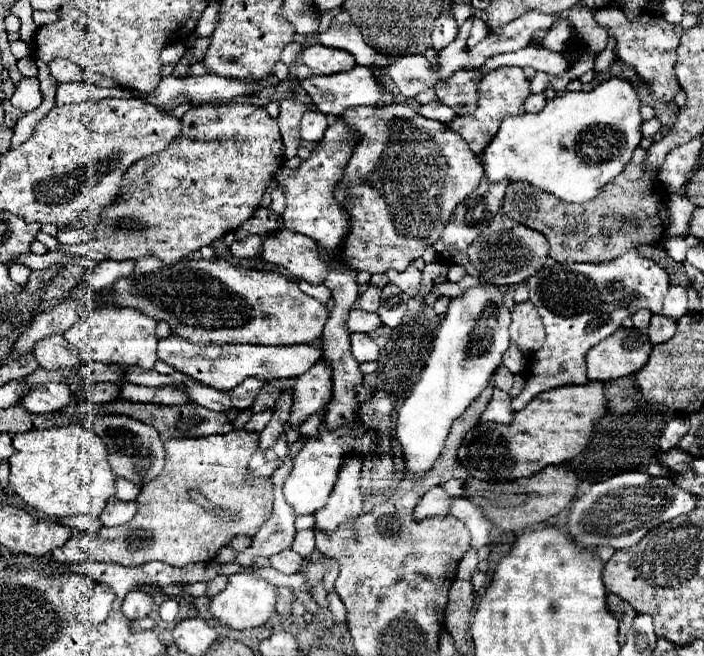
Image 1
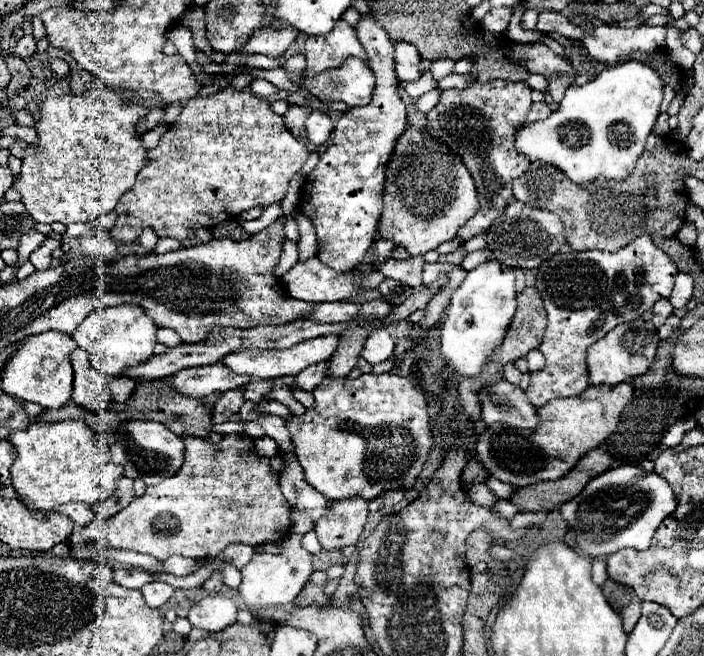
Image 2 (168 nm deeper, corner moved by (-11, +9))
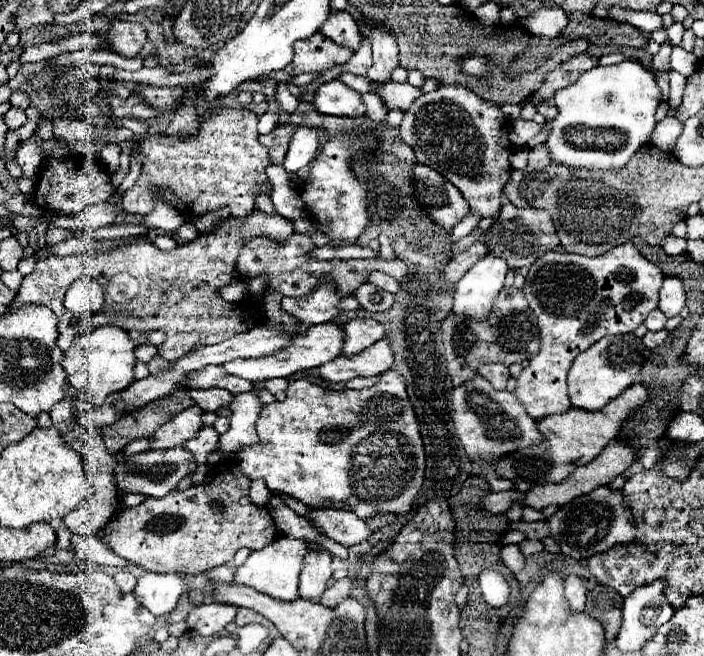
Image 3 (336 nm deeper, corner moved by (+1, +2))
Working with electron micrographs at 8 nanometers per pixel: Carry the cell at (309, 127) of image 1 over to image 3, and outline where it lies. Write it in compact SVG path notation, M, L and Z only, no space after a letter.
M298 127L284 159L286 173L298 173L302 167L310 165L316 159L318 149L320 149L318 133L310 127Z

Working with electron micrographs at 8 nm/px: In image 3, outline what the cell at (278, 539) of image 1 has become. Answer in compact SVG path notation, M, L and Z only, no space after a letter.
M144 573L138 579L134 595L136 595L138 603L142 603L150 613L160 617L160 615L170 613L176 607L178 597L184 591L186 591L184 577L180 577L176 573L168 573L168 575Z

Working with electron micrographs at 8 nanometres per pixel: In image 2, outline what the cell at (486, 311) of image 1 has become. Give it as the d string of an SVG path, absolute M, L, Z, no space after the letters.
M484 262L468 272L466 280L454 292L446 320L440 328L442 342L440 352L446 364L452 368L452 380L458 384L462 378L476 378L484 370L488 358L504 342L504 332L516 312L516 290L514 290L514 268L502 266L500 262Z

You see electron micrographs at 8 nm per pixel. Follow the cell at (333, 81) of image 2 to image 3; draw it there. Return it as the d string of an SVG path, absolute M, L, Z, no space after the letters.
M338 79L323 83L315 92L312 101L318 113L334 115L334 117L364 117L366 109L362 103L362 95L354 89L346 87Z

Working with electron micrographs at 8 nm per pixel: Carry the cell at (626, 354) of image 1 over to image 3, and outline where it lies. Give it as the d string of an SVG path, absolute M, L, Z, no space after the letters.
M634 333L624 335L608 335L588 347L588 351L580 353L574 359L572 369L568 371L568 395L570 403L576 409L600 411L608 401L616 399L624 389L634 385L644 363L644 343Z

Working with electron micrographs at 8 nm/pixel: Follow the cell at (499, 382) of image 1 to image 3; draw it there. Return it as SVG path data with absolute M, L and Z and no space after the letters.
M488 363L488 365L482 365L478 373L480 373L482 377L486 377L496 389L506 389L506 381L508 381L508 377L510 377L506 365Z

